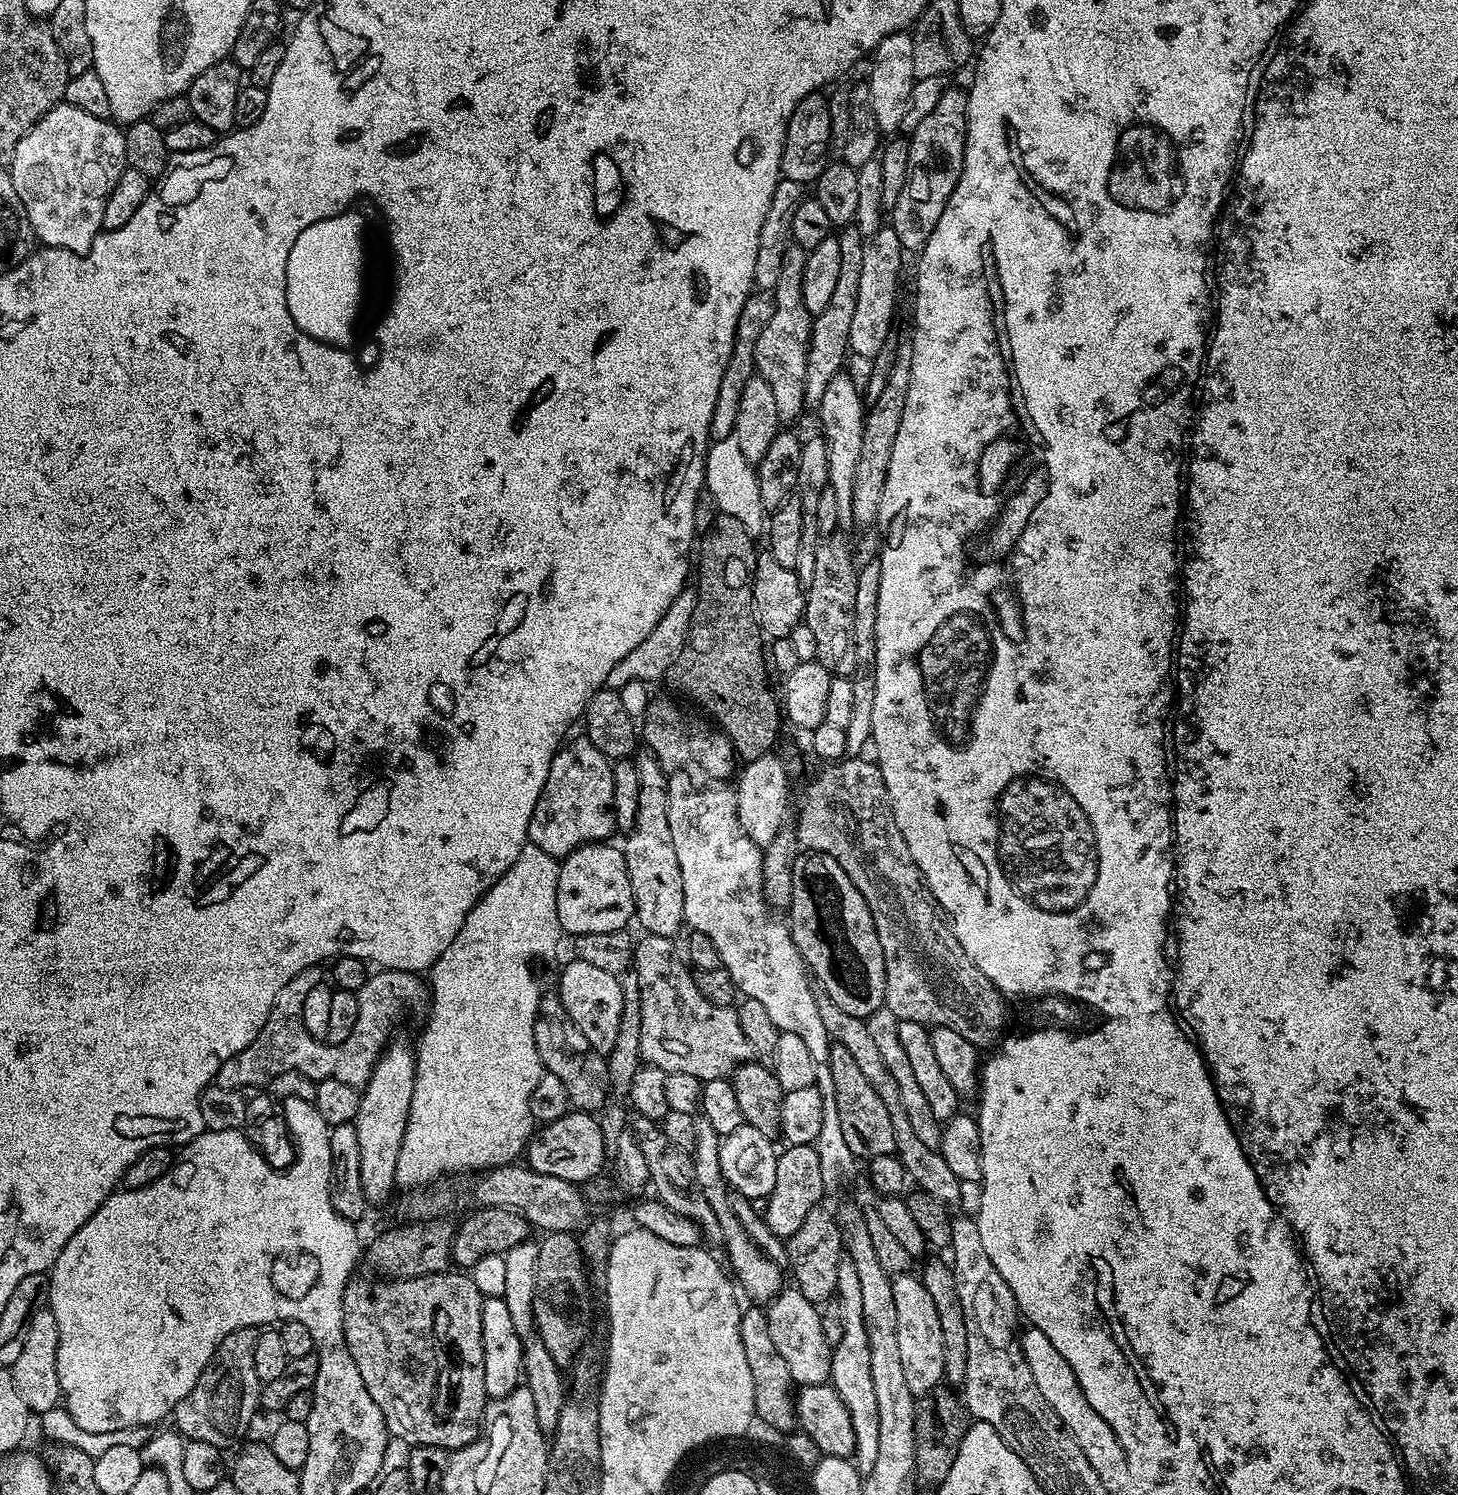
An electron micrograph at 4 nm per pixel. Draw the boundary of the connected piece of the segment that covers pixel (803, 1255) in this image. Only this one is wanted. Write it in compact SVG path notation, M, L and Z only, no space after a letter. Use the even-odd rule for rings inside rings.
M817 1206L806 1214L802 1226L787 1237L788 1250L787 1267L792 1267L795 1287L808 1301L817 1306L823 1306L827 1300L836 1296L838 1286L838 1270L842 1267L842 1233L839 1219L825 1206ZM841 1256L841 1260L840 1260Z

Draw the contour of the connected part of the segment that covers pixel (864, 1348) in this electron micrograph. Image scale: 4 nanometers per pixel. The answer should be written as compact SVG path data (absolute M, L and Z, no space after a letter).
M846 1328L842 1342L832 1350L830 1383L838 1390L842 1402L846 1402L846 1410L850 1410L856 1439L854 1463L861 1473L867 1474L878 1459L878 1401L874 1395L874 1378L870 1374L870 1342L866 1340L864 1328Z

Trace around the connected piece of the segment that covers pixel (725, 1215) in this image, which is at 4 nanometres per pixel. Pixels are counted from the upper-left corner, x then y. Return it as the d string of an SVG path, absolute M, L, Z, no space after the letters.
M702 1118L693 1123L692 1129L694 1130L694 1142L696 1143L696 1148L690 1154L692 1165L694 1166L694 1178L698 1178L698 1186L706 1198L706 1202L710 1202L710 1206L716 1211L722 1245L724 1244L729 1260L727 1260L729 1269L743 1295L745 1292L748 1297L754 1299L751 1301L758 1304L769 1303L777 1293L783 1291L784 1282L782 1282L780 1274L781 1267L773 1263L767 1253L761 1251L749 1232L743 1228L742 1223L731 1208L734 1198L730 1194L729 1184L724 1181L720 1162L720 1142L722 1137L716 1133L714 1126L710 1126L710 1122L706 1122Z

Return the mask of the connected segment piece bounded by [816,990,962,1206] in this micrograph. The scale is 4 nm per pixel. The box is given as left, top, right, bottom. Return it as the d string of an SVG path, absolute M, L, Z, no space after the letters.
M823 990L816 992L816 1005L818 1014L822 1018L822 1026L826 1026L829 1037L854 1057L854 1062L858 1062L862 1074L866 1074L870 1086L874 1086L874 1090L878 1090L878 1098L882 1098L882 1102L886 1102L886 1110L890 1110L890 1122L894 1122L895 1155L900 1157L902 1166L908 1171L909 1181L913 1185L916 1183L915 1187L919 1191L938 1198L938 1202L942 1202L946 1206L952 1206L952 1203L960 1196L962 1181L950 1171L950 1166L946 1166L946 1158L942 1158L940 1151L925 1146L918 1139L918 1134L914 1134L914 1126L910 1126L910 1118L906 1114L906 1106L902 1102L898 1082L894 1082L894 1074L890 1074L890 1070L886 1070L886 1062L882 1062L878 1042L874 1042L874 1038L870 1038L867 1023L861 1017L846 1014L846 1010L842 1010L842 1006L834 1003Z

